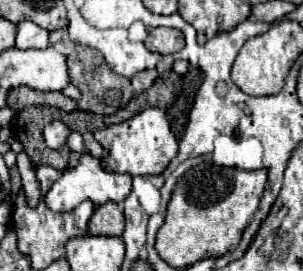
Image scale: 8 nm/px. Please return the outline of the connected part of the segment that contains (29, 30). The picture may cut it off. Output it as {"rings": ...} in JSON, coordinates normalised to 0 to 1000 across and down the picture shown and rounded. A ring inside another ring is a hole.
{"rings":[[[79,74],[59,89],[53,177],[92,185],[92,177],[152,177],[152,170],[158,170],[158,111],[119,96],[99,74]]]}

